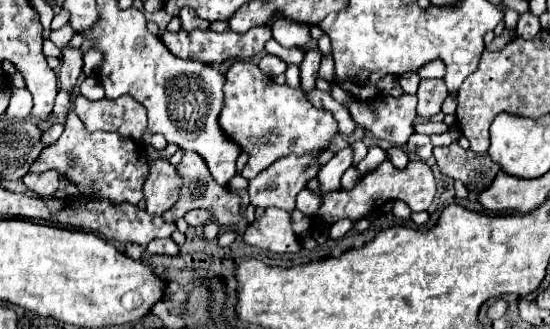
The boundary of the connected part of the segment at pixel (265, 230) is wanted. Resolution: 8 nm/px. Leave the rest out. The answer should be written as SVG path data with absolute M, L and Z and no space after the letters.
M272 207L266 209L264 217L258 217L248 225L244 241L272 253L296 253L300 249L300 243L290 227L290 215L284 209Z

